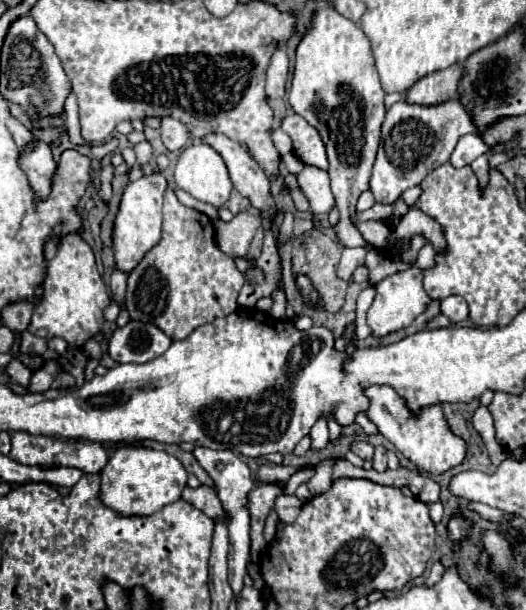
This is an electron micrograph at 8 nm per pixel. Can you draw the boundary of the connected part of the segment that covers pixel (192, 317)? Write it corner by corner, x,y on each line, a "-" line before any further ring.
168,188
164,198
162,240
148,250
128,274
126,308
130,318
158,326
172,340
182,340
198,326
236,312
236,298
242,286
242,272
234,260
216,246
212,220
204,212
184,206

